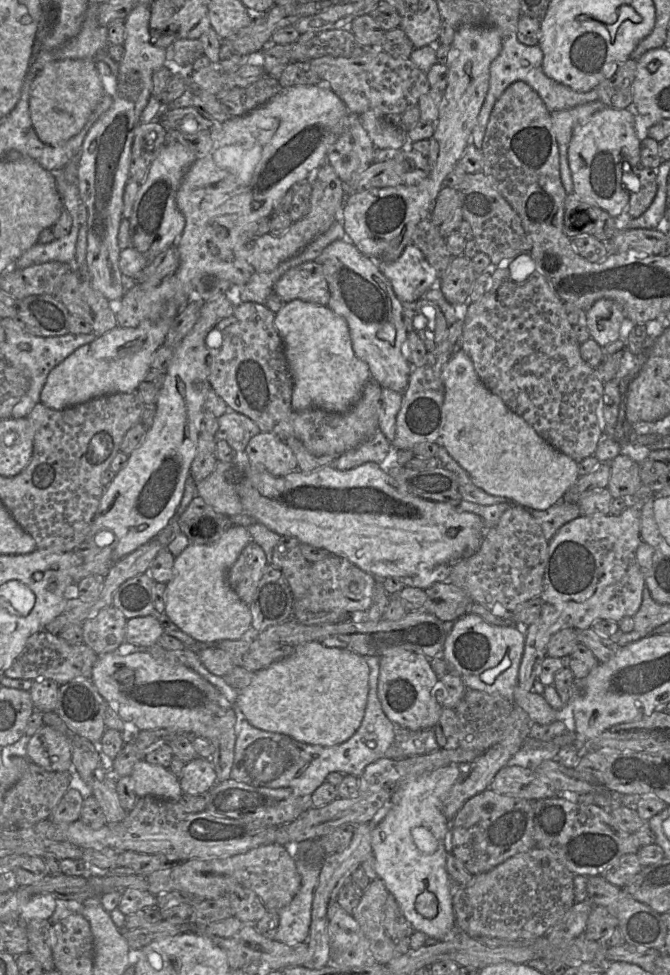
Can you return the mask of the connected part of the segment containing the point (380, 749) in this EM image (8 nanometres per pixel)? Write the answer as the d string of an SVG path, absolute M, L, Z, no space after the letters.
M364 656L364 659L370 669L369 693L364 717L351 738L330 747L306 744L285 734L260 730L252 726L240 710L235 709L236 742L230 779L254 787L291 788L298 796L310 797L326 782L330 773L339 772L359 778L368 765L385 758L386 751L394 742L395 725L383 712L378 697L380 656Z

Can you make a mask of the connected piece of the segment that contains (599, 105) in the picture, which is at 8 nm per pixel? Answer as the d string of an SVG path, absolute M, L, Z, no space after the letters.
M600 100L588 102L570 109L552 111L553 130L559 145L560 176L567 194L574 192L573 180L568 160L568 148L575 128L586 122L596 112L607 106Z

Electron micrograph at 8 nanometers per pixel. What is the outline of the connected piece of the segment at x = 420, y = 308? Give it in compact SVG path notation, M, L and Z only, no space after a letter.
M422 297L415 302L413 328L431 352L446 338L449 325L439 306Z

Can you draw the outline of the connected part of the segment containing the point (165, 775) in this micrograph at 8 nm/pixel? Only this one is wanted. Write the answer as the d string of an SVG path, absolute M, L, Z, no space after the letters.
M144 759L135 764L131 777L138 797L178 802L183 793L179 779L168 768L150 764Z

